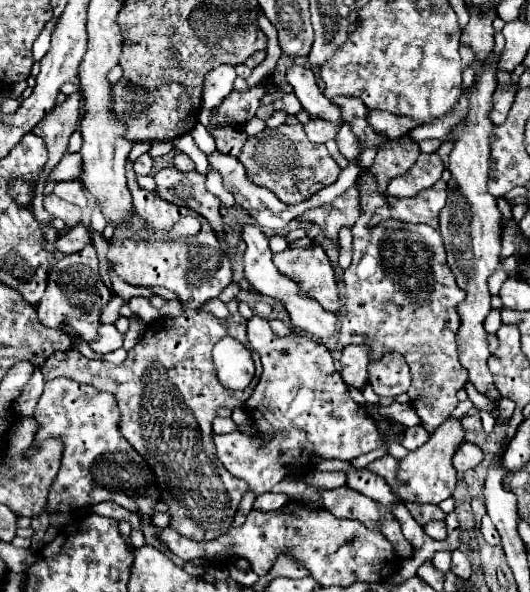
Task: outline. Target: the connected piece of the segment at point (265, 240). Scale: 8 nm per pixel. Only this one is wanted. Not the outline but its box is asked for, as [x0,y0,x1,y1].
[241,225,337,339]

